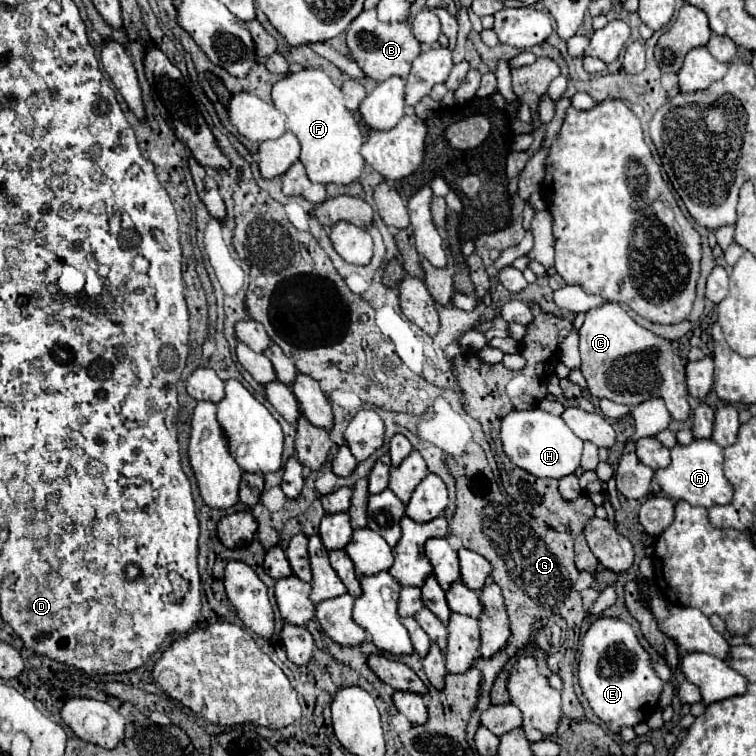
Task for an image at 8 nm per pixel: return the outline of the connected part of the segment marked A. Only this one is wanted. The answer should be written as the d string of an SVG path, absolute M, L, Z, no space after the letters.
M696 439L690 445L676 445L670 453L670 465L656 469L656 481L670 499L684 499L690 505L700 505L706 509L712 505L726 505L732 499L732 487L728 487L728 481L722 473L724 453L722 447L716 445L712 439Z

